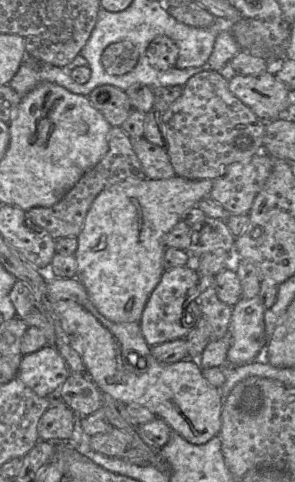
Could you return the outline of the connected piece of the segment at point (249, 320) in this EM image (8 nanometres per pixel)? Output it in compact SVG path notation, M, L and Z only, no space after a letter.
M259 295L251 299L240 299L232 307L229 324L231 346L227 360L230 366L238 367L258 360L267 344L264 313L266 309Z

